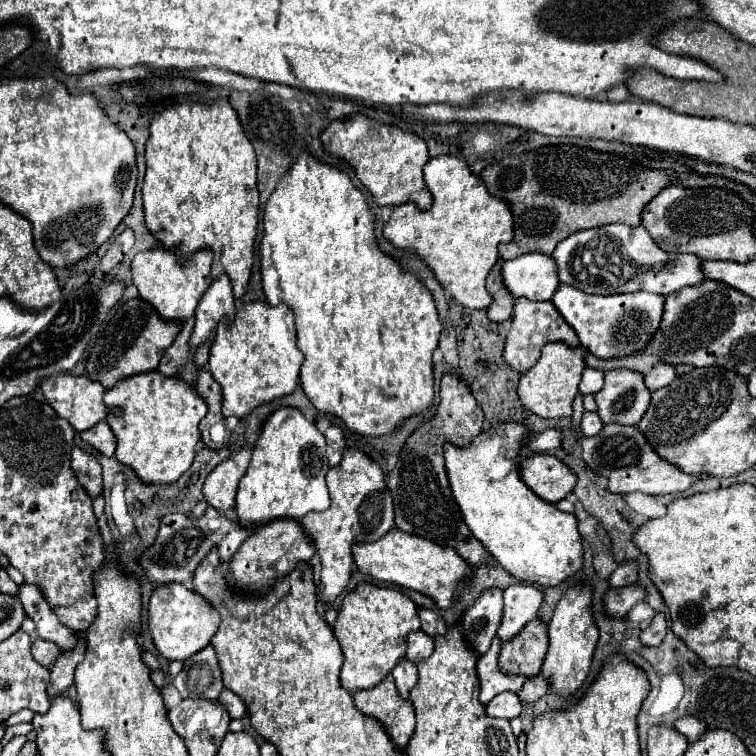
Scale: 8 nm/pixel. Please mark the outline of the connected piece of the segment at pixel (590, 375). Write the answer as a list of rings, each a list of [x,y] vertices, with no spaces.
[[[586,368],[582,374],[582,382],[580,382],[580,394],[596,394],[604,384],[604,372],[602,370],[594,370],[594,368]]]

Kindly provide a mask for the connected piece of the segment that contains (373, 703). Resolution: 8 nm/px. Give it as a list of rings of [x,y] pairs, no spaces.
[[[388,674],[378,686],[368,690],[358,690],[354,694],[356,694],[354,696],[356,708],[380,720],[386,726],[394,744],[404,748],[414,732],[416,716],[412,702],[398,698],[394,678]]]

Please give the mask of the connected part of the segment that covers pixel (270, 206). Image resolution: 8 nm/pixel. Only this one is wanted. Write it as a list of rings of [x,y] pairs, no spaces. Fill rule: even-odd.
[[[304,146],[302,152],[298,154],[298,158],[294,160],[294,164],[290,166],[290,170],[286,170],[282,180],[278,180],[278,186],[272,192],[272,196],[268,198],[264,212],[262,212],[262,226],[264,226],[262,240],[260,240],[262,288],[266,294],[266,300],[272,306],[278,306],[280,302],[284,302],[286,306],[292,308],[292,312],[296,316],[296,332],[298,332],[296,344],[298,344],[298,350],[304,354],[304,362],[302,362],[302,370],[300,370],[300,384],[302,384],[306,396],[310,398],[310,402],[324,414],[340,416],[352,432],[366,434],[366,436],[390,434],[408,416],[426,412],[434,402],[432,352],[438,346],[438,336],[442,330],[442,324],[438,320],[438,312],[434,306],[434,298],[414,272],[410,272],[398,260],[394,260],[392,256],[388,256],[386,252],[380,250],[376,234],[374,234],[376,232],[376,216],[370,210],[364,194],[352,184],[350,176],[346,172],[342,172],[338,166],[324,164],[322,160],[318,160],[316,156],[310,154],[308,146]]]

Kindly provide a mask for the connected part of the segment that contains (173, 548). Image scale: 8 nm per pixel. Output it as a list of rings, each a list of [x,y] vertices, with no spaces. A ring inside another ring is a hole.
[[[208,506],[206,514],[200,520],[190,520],[184,514],[166,514],[162,518],[160,532],[158,532],[158,538],[156,538],[154,546],[144,552],[140,562],[146,568],[148,578],[152,582],[156,582],[156,584],[180,582],[186,588],[192,588],[192,574],[194,574],[196,566],[200,564],[200,560],[208,554],[210,546],[218,546],[220,558],[222,558],[222,562],[226,562],[228,558],[234,556],[238,546],[248,536],[254,534],[254,530],[256,530],[256,526],[246,528],[240,522],[230,522],[218,510],[214,510],[212,506]]]

